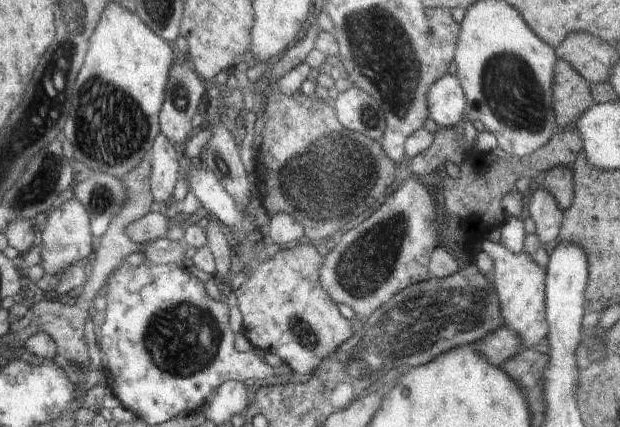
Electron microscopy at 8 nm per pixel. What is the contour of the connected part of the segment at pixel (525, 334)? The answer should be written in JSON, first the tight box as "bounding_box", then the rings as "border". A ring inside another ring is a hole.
{"bounding_box":[481,240,548,348],"border":[[[490,240],[481,242],[481,251],[492,258],[493,270],[490,274],[494,289],[500,299],[500,313],[506,323],[506,327],[516,331],[522,339],[522,346],[534,348],[544,337],[548,335],[548,323],[546,323],[544,301],[546,301],[546,268],[540,267],[532,255],[522,251],[512,253],[500,243]]]}

